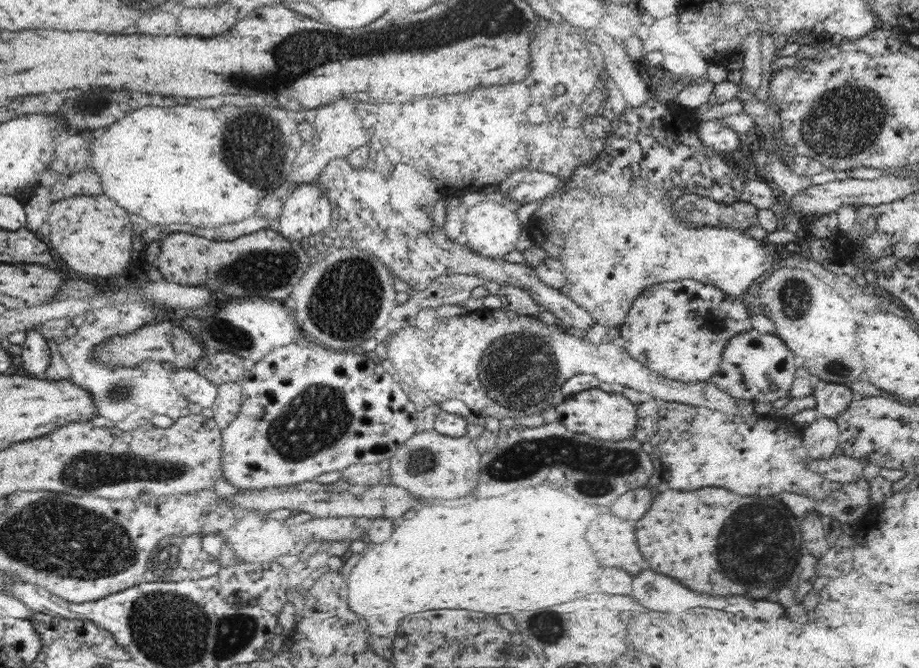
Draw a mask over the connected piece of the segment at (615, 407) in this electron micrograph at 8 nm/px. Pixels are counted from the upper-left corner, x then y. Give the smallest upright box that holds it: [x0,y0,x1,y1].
[554,386,638,442]

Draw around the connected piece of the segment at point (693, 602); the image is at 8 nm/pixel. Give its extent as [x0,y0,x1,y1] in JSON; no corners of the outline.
[632,570,700,612]

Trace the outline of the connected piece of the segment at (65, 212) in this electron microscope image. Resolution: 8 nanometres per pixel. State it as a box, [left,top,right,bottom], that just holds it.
[37,196,132,278]

